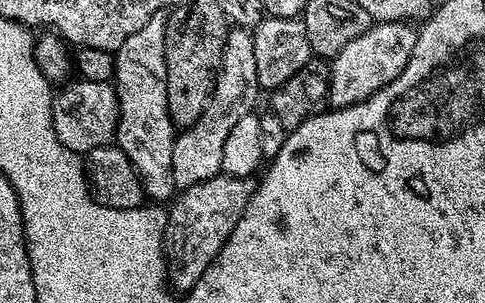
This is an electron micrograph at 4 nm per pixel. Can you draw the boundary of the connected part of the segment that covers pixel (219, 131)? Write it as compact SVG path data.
M246 28L231 29L226 35L226 43L222 49L222 64L205 112L174 139L172 180L175 187L185 188L192 184L200 184L219 174L228 135L242 117L255 113L254 105L258 102L258 94L260 95L260 87L256 80L254 35Z

